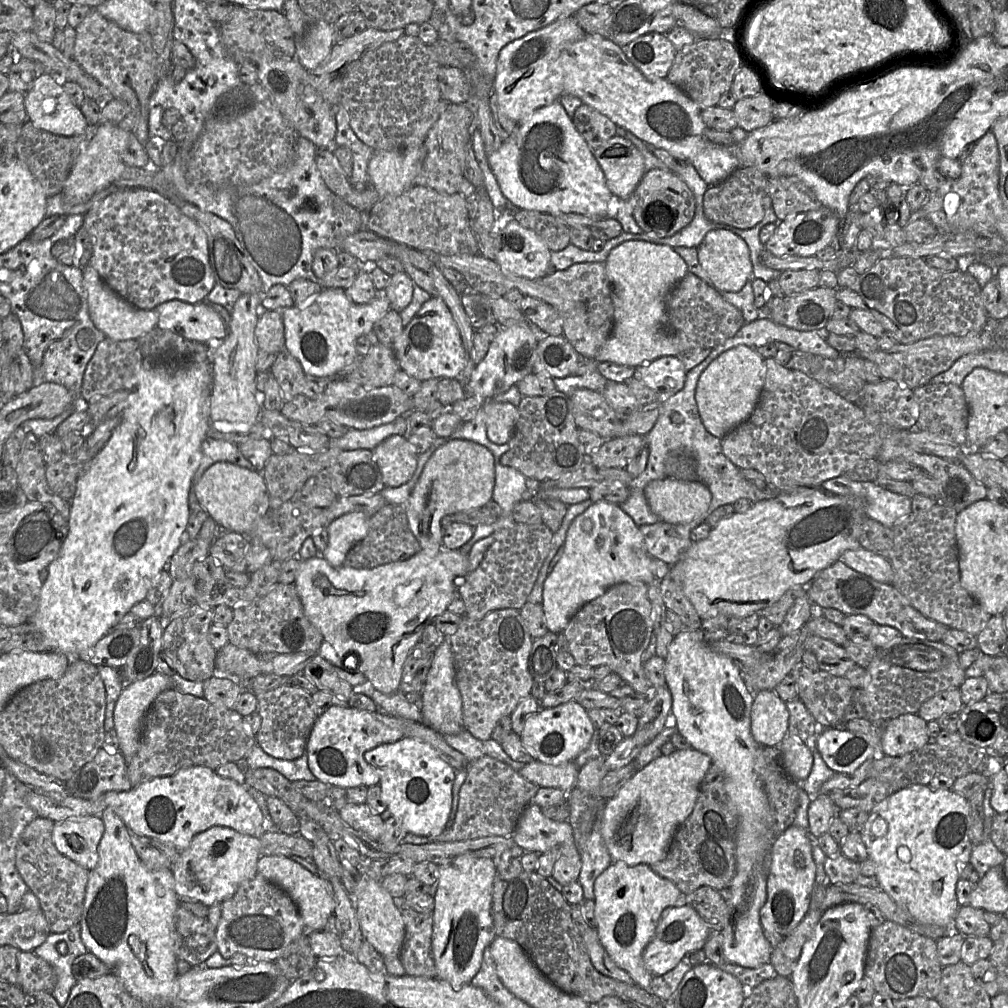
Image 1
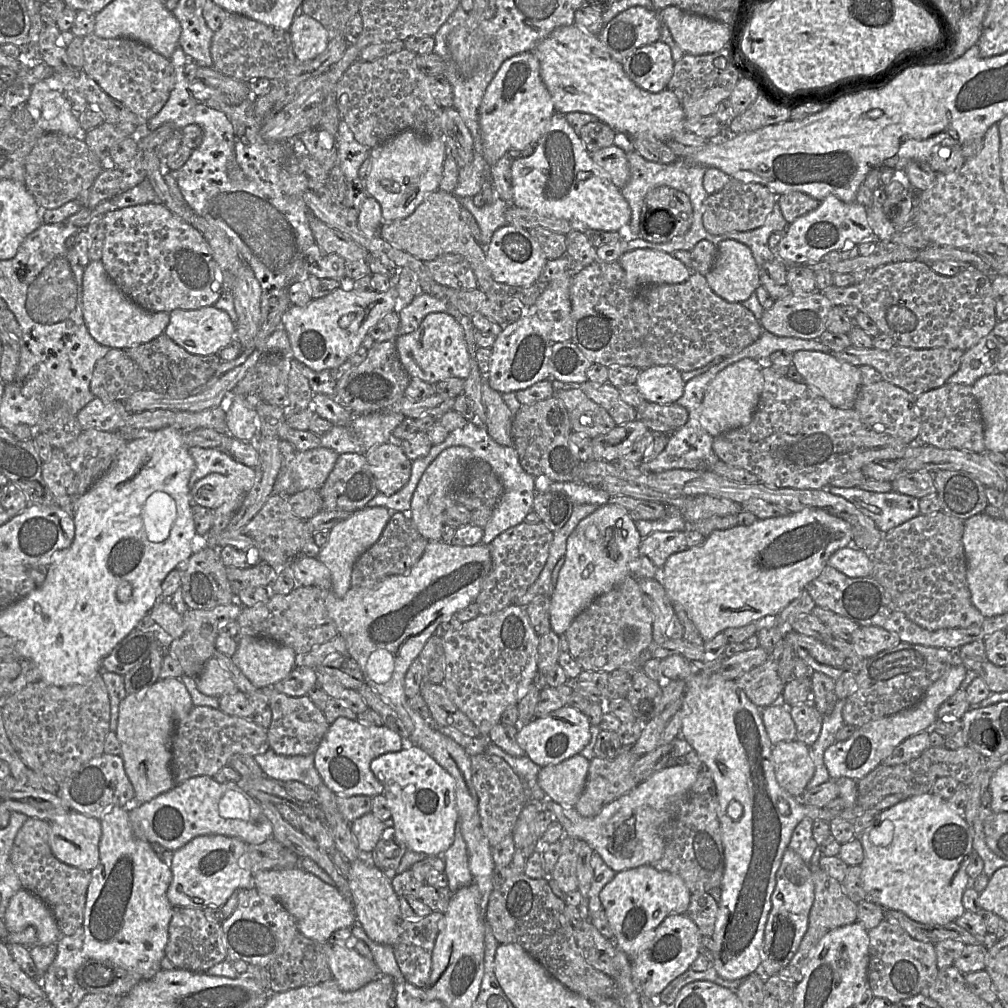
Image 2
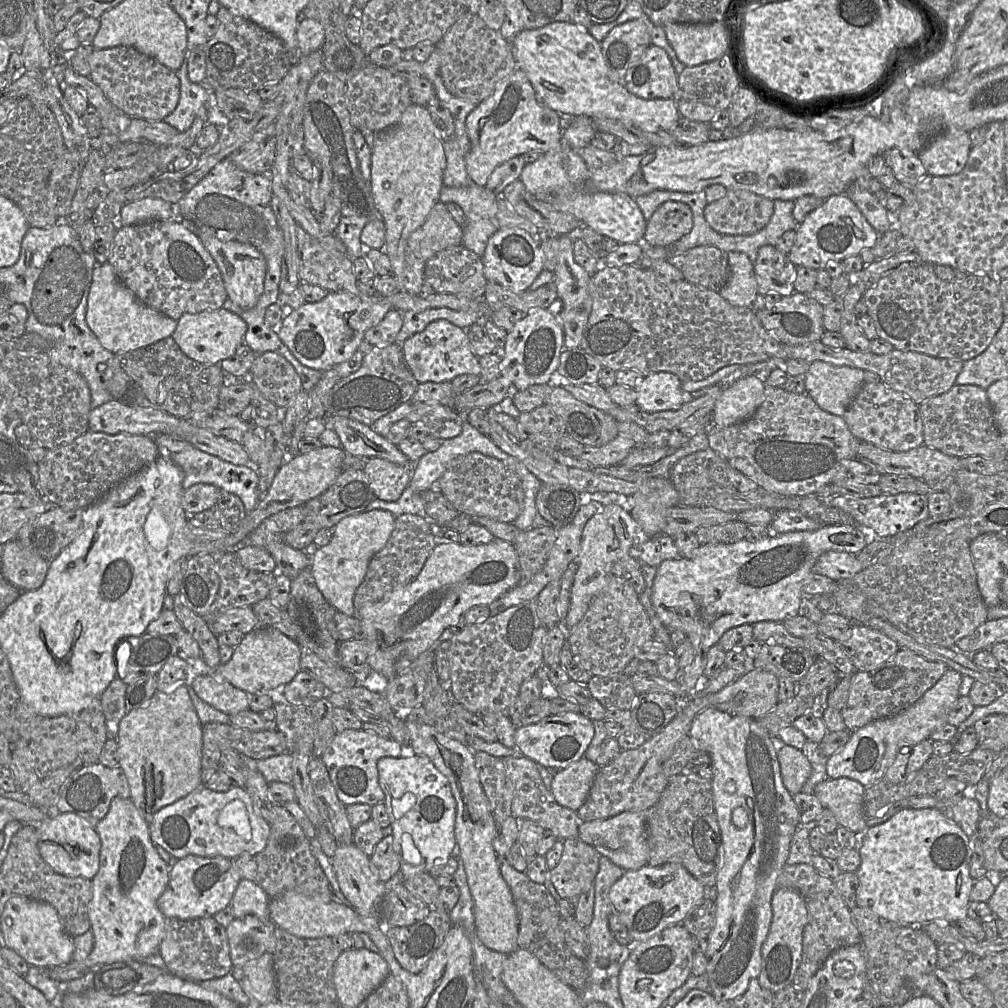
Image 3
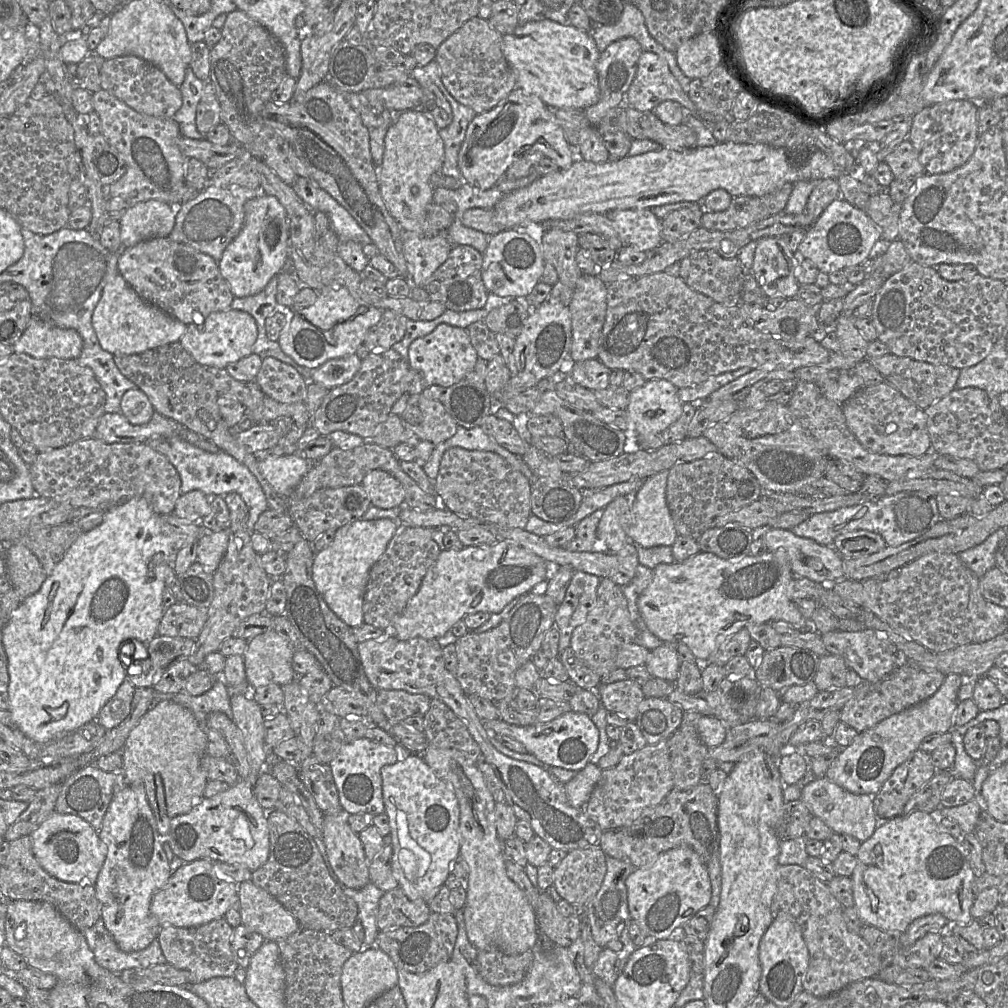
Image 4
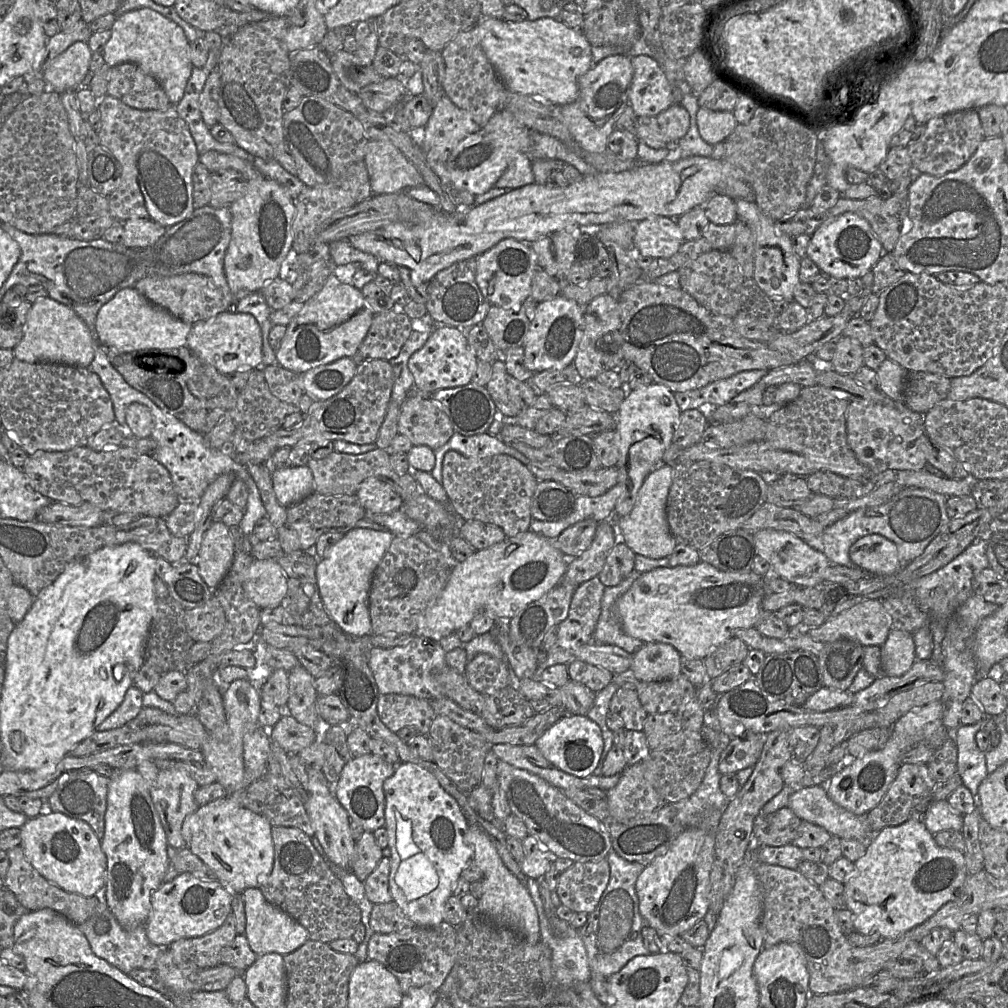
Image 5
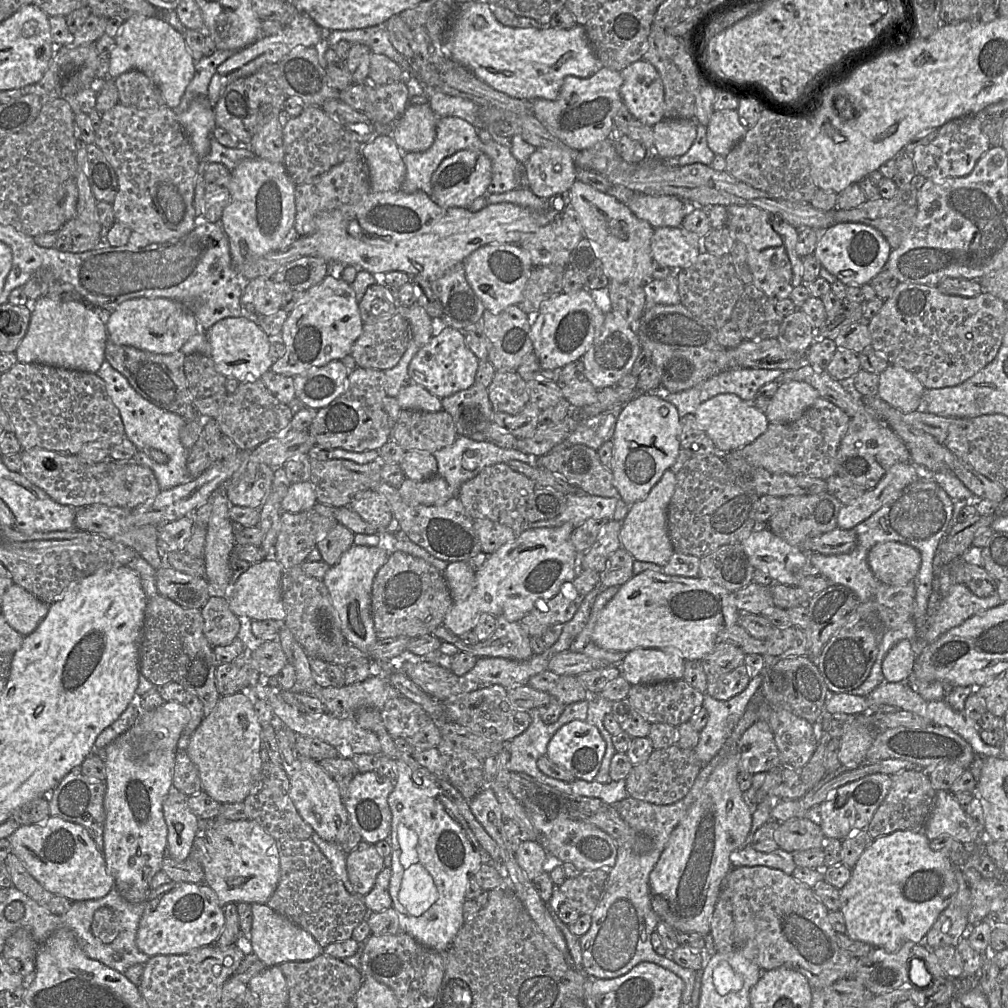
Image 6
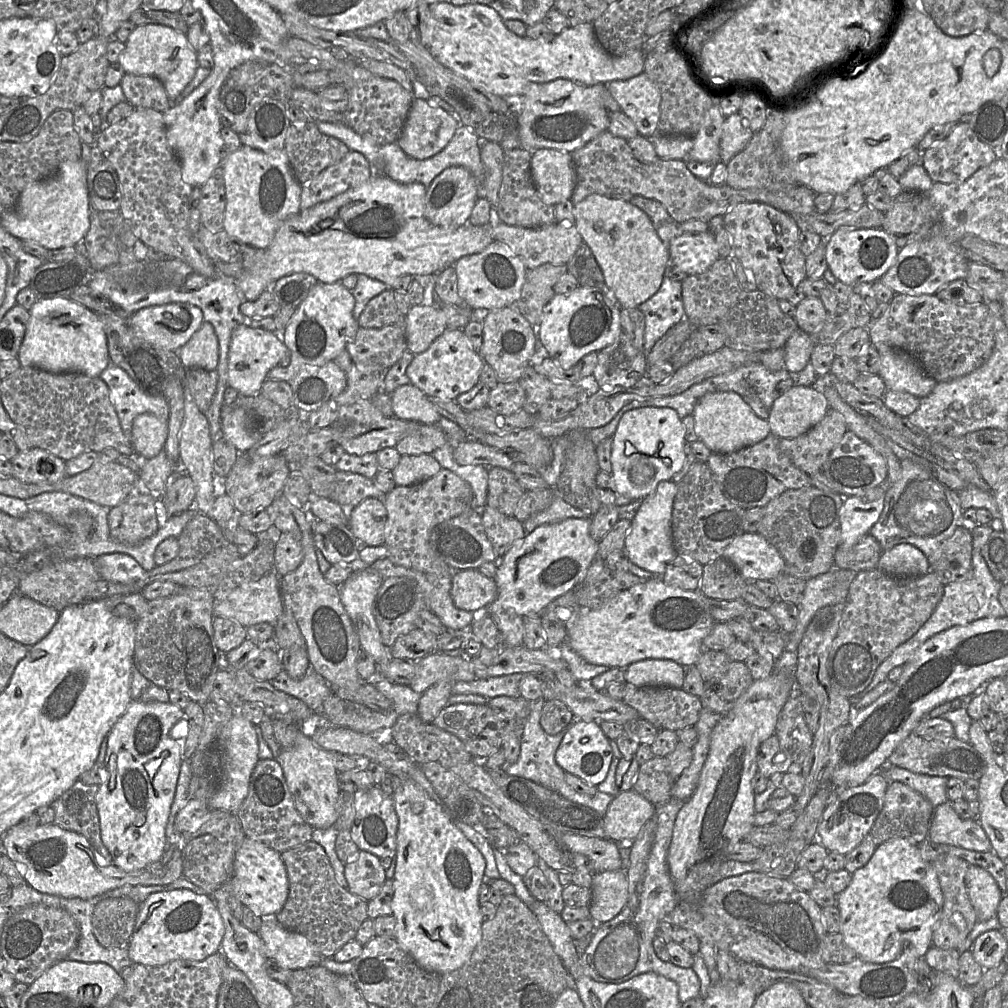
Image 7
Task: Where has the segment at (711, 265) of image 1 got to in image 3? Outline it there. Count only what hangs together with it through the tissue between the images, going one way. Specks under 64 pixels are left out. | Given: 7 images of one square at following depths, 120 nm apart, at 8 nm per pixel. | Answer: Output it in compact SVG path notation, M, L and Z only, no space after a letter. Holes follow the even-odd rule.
M742 252L728 253L729 279L719 291L720 296L737 307L751 307L758 293L754 264Z

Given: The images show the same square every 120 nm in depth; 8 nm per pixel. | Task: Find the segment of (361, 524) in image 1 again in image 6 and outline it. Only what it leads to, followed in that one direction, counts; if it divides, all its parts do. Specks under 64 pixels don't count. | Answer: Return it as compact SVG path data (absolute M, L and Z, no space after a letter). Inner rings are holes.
M354 544L341 556L337 564L330 567L322 579L339 616L341 631L346 641L368 655L371 655L371 650L378 640L372 615L372 585L377 572L386 563L388 556L387 550L382 547Z

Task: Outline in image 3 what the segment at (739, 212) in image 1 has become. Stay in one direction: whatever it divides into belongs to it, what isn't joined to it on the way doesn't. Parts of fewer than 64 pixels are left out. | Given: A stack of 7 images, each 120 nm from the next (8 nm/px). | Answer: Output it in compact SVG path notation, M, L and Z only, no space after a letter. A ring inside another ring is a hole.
M728 189L726 195L704 209L704 216L709 226L724 235L750 235L764 228L774 211L774 200L747 190Z

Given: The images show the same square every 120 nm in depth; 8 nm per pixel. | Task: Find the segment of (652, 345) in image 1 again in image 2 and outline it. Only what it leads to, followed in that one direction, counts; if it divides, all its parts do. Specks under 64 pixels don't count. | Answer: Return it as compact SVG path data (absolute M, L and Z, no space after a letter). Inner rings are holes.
M633 249L625 252L618 263L630 282L646 287L658 284L679 284L692 272L672 254L653 249Z

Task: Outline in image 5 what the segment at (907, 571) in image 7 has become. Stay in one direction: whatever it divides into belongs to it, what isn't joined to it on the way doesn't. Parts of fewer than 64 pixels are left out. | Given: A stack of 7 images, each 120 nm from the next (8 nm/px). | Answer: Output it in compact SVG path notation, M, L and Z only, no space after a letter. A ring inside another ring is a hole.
M880 534L866 535L855 541L849 556L854 565L871 575L892 575L903 566L896 544Z

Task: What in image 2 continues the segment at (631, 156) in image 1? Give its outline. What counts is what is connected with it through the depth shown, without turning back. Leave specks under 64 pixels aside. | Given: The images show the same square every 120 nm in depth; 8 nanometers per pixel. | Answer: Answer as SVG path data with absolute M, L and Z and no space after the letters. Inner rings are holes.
M616 145L591 152L591 158L599 167L609 174L612 182L622 189L630 178L627 153Z

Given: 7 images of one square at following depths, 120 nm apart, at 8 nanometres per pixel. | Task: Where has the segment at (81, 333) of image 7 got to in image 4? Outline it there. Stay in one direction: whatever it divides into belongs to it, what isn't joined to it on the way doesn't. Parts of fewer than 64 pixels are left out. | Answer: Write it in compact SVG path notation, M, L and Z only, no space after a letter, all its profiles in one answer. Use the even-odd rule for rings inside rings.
M33 314L21 337L12 345L16 353L34 358L76 359L81 354L83 340L74 329L49 324Z

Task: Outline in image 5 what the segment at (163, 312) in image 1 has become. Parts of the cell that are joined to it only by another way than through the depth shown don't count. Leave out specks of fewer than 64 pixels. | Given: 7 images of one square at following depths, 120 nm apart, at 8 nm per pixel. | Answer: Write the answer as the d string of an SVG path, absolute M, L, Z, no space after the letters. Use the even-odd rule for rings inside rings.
M230 309L195 323L188 334L186 346L219 372L230 375L237 370L262 367L262 343L262 331L256 318L250 313Z

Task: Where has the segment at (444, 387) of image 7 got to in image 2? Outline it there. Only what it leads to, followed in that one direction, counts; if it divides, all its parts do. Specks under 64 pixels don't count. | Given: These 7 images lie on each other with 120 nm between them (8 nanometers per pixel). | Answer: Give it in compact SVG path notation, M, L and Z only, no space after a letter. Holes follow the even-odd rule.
M449 313L428 314L415 331L397 336L395 342L399 360L410 377L435 385L454 377L465 380L470 374L470 356L463 328ZM482 376L481 391L486 410L485 425L489 436L502 446L512 446L514 416L501 394L490 387L486 376Z

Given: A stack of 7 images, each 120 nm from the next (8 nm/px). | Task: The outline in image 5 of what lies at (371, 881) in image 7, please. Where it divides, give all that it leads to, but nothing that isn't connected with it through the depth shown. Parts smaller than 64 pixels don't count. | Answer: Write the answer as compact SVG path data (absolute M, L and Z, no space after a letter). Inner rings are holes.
M364 831L356 842L355 856L351 863L351 870L362 882L377 867L383 857L383 849L376 842L373 832Z

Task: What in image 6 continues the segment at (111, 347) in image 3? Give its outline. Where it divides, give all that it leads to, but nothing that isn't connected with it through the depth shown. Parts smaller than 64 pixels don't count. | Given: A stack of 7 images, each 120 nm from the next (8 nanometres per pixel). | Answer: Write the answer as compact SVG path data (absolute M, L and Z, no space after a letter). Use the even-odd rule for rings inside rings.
M139 297L122 302L106 316L108 338L116 344L158 354L179 351L200 330L196 316L184 304L168 298Z

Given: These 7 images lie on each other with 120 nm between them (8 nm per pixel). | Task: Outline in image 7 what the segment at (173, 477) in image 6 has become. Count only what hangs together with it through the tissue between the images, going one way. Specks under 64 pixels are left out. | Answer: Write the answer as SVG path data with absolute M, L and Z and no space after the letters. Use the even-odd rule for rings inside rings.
M110 358L99 378L109 388L110 400L118 415L122 431L129 441L131 441L133 421L139 414L151 413L160 420L168 422L169 406L163 394L152 395L145 392Z

